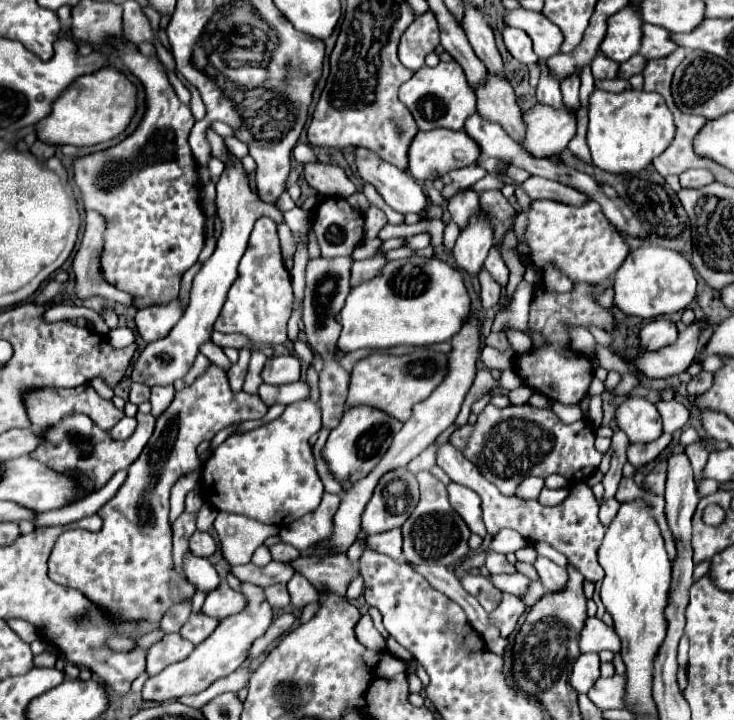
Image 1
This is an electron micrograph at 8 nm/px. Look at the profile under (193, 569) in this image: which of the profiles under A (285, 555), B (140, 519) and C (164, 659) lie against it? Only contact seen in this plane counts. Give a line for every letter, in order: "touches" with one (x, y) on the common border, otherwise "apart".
A: apart
B: touches (189, 583)
C: apart

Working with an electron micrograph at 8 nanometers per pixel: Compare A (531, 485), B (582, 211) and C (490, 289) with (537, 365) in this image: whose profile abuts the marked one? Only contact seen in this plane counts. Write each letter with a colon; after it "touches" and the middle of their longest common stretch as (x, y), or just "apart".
A: apart
B: touches (591, 284)
C: apart

